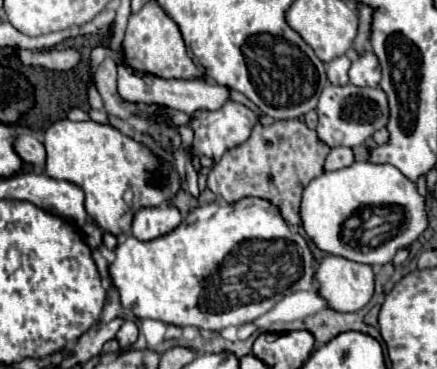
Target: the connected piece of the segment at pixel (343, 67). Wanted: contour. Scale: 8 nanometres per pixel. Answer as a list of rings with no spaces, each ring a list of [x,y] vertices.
[[[340,56],[336,60],[332,60],[328,66],[326,66],[326,74],[328,74],[328,80],[332,84],[348,84],[348,68],[350,68],[350,60],[348,56]]]

